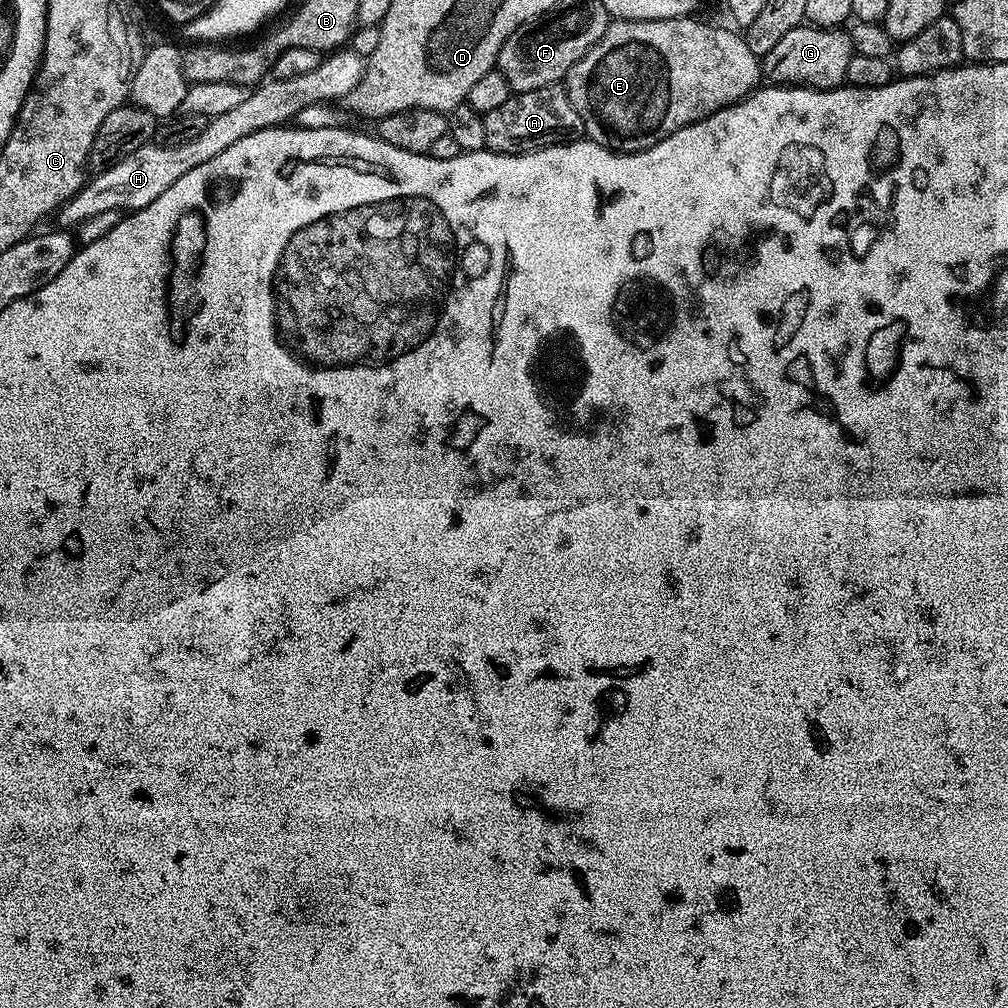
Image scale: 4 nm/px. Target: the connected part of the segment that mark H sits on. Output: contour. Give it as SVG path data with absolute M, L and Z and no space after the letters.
M336 50L325 55L316 70L309 70L298 78L265 79L259 86L253 87L244 102L237 107L209 119L206 130L194 138L181 144L166 146L162 142L153 142L134 150L134 154L126 154L116 164L101 168L96 177L89 179L80 191L70 197L55 213L59 227L64 230L75 229L84 219L94 214L105 213L106 210L118 211L121 214L137 212L139 208L150 206L158 194L166 194L182 174L190 174L194 166L202 166L202 162L210 162L210 158L218 158L222 150L230 150L234 142L247 136L253 136L258 130L279 128L295 121L296 115L306 106L343 101L362 82L365 57L354 54L350 50Z

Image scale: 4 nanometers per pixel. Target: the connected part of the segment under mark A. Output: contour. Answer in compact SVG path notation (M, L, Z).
M563 83L542 86L529 92L513 92L502 106L483 113L486 126L485 149L489 152L514 154L515 152L537 152L555 144L573 144L584 136L584 123L574 110Z

